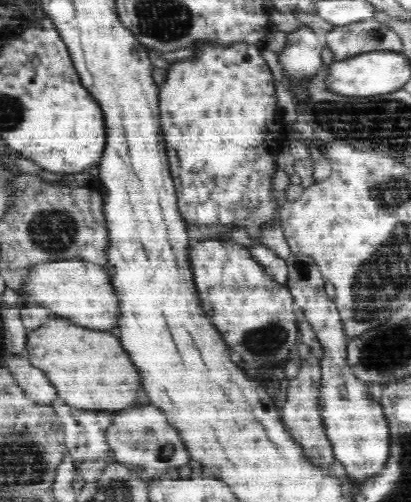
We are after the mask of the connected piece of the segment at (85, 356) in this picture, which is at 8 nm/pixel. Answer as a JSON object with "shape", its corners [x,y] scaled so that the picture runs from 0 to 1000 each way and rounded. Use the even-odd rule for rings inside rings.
{"shape":[[[124,629],[105,649],[66,661],[63,693],[58,713],[114,745],[144,793],[168,809],[299,817],[328,801],[343,773],[333,733],[294,701],[294,681],[265,661],[231,661],[178,645],[165,633]]]}

